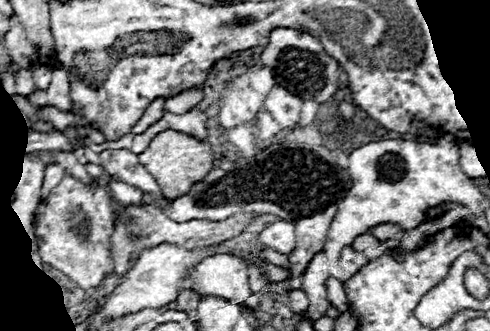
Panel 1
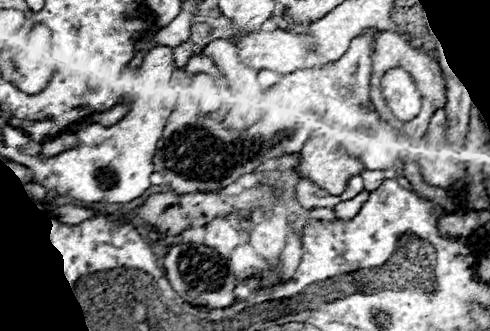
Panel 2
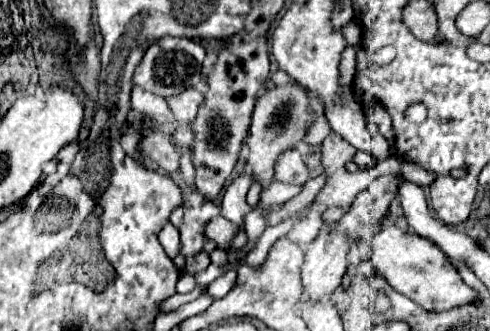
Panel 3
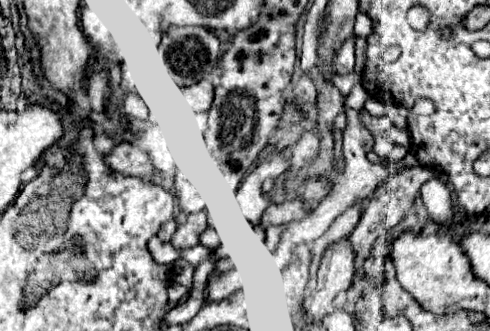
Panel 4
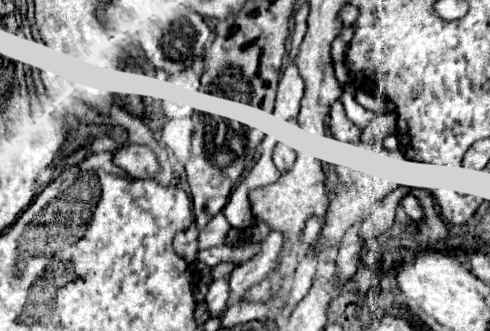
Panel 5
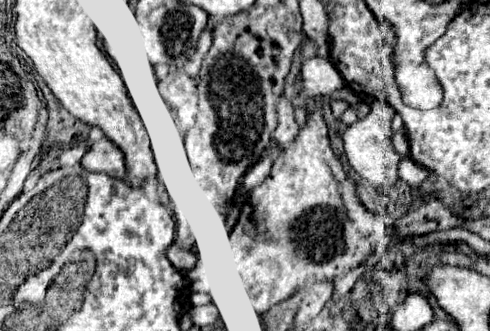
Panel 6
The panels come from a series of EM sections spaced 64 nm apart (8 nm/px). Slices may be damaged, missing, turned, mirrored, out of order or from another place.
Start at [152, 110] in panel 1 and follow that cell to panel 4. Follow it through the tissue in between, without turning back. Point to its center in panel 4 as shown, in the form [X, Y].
[166, 255]

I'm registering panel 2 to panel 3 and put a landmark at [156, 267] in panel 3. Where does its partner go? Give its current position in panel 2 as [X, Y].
[382, 203]

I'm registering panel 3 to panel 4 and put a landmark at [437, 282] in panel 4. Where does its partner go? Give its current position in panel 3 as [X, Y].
[432, 284]

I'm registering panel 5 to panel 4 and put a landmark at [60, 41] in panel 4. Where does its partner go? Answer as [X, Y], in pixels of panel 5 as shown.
[73, 32]

